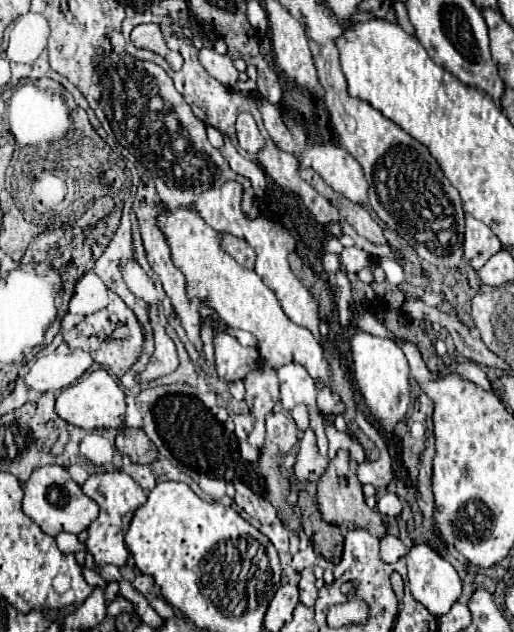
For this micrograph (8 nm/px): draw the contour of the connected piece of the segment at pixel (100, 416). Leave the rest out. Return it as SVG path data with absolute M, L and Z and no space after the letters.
M97 369L97 371L81 377L75 385L65 387L61 391L61 395L57 397L55 411L61 419L65 419L67 423L77 425L85 431L121 427L125 421L125 393L105 369Z

